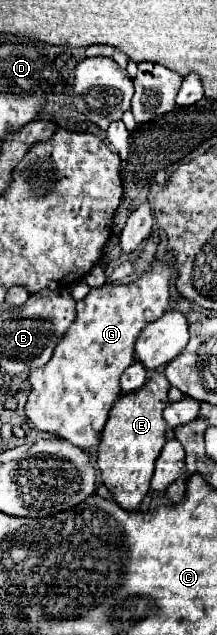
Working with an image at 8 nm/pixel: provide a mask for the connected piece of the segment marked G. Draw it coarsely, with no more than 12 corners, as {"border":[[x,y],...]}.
{"border":[[168,262],[92,288],[30,372],[36,430],[100,442],[134,342],[170,302]]}

